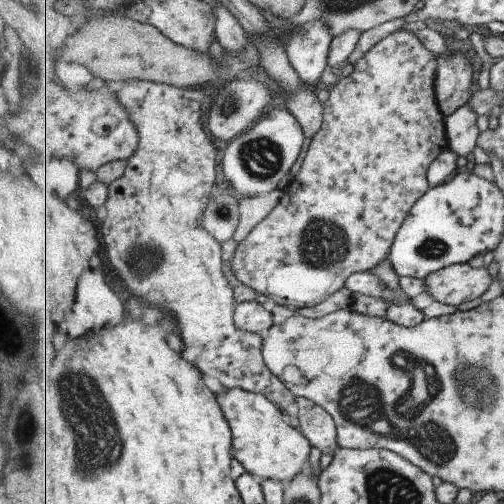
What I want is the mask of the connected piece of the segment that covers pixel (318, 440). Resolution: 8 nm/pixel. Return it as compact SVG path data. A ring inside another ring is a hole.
M297 397L297 412L299 430L305 434L310 443L325 454L337 454L341 448L337 442L337 423L335 419L320 404L314 400Z

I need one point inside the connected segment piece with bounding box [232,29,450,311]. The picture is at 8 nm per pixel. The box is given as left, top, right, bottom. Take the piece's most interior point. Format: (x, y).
(366, 168)

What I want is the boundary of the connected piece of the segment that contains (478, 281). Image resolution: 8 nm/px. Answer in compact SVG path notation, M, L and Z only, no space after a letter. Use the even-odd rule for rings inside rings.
M478 262L457 263L431 273L424 281L426 292L435 300L457 307L483 296L491 286L491 274Z

